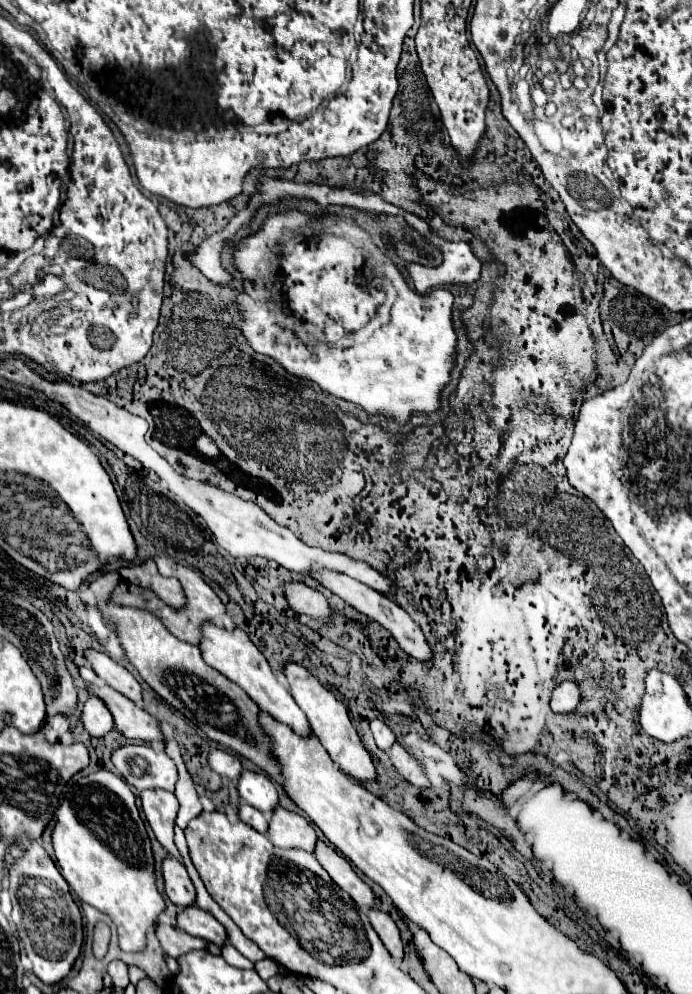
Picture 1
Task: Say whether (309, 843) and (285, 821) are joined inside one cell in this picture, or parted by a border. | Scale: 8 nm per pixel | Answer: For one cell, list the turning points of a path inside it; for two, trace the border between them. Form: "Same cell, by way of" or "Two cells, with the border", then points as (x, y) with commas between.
Same cell, by way of (295, 833)

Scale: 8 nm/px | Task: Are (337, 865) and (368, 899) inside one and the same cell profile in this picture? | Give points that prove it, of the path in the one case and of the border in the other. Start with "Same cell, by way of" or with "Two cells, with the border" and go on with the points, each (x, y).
Same cell, by way of (356, 881)

